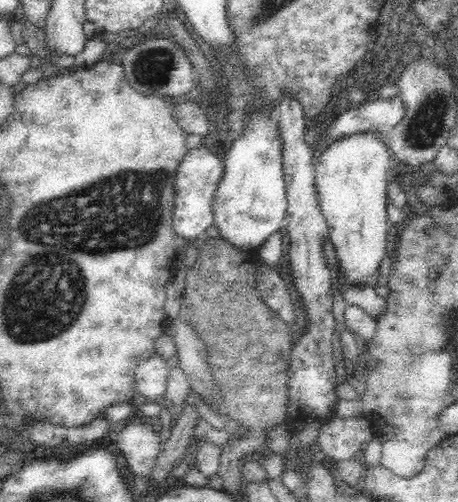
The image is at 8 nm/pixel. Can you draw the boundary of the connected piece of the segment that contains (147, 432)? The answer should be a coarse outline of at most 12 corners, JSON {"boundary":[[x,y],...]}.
{"boundary":[[129,419],[114,442],[132,475],[148,475],[162,439]]}

